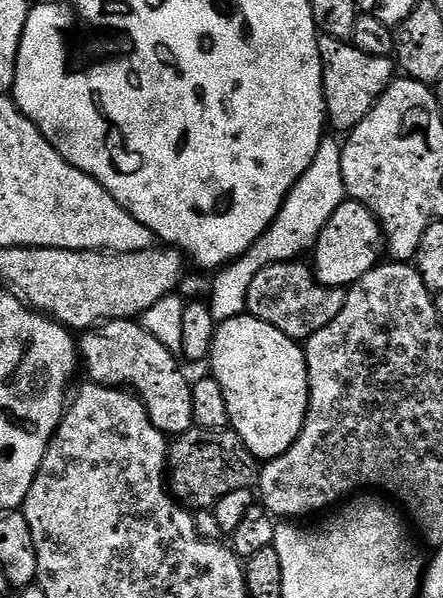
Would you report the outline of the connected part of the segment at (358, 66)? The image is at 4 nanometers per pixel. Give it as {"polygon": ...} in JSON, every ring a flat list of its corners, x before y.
{"polygon":[[319,36,319,53,323,63,323,101,327,107,327,120,339,134,346,134,373,110,385,90,397,76,397,64,390,56,365,54,345,40]]}

